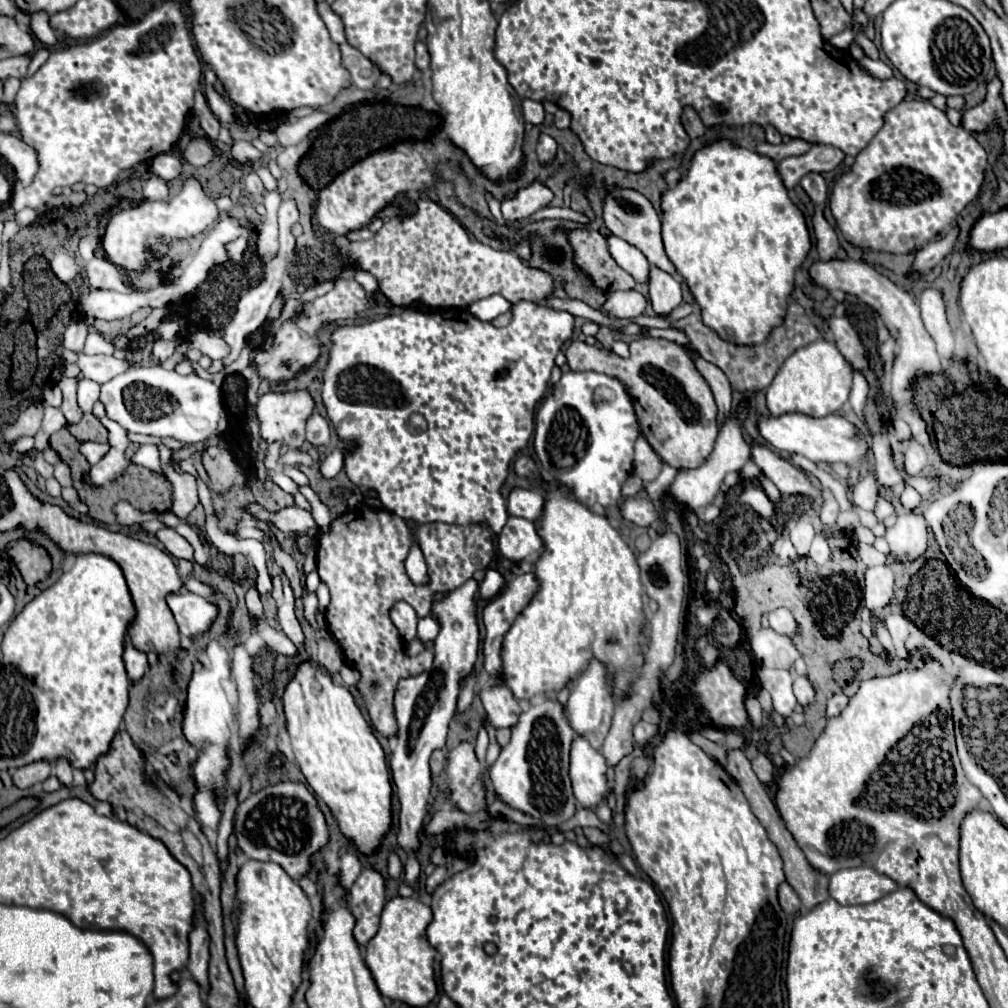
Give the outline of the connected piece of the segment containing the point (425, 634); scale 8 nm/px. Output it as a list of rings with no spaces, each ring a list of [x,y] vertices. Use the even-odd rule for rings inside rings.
[[[430,613],[426,617],[420,617],[418,619],[418,639],[432,641],[432,639],[436,639],[438,631],[440,631],[440,623]]]

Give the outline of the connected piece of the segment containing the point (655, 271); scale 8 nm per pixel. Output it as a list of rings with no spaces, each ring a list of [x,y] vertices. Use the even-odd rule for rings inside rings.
[[[650,265],[648,273],[648,289],[650,289],[650,301],[656,313],[670,315],[672,309],[676,309],[682,301],[680,281],[672,277],[670,273]]]

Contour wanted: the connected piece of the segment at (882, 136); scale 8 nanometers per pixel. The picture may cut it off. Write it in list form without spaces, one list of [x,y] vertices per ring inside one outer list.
[[[902,101],[898,103],[894,109],[890,109],[886,115],[884,115],[884,125],[882,129],[876,133],[876,137],[856,155],[854,159],[854,165],[850,167],[848,173],[842,173],[836,183],[834,183],[834,191],[830,195],[830,209],[832,209],[832,215],[836,219],[836,225],[838,229],[842,231],[844,239],[848,243],[852,243],[854,247],[858,249],[868,249],[868,251],[886,251],[886,253],[908,253],[916,247],[922,247],[926,245],[934,235],[942,233],[944,229],[952,227],[956,223],[956,217],[962,213],[962,209],[972,203],[978,193],[980,193],[980,187],[982,187],[982,181],[984,181],[984,169],[986,169],[986,151],[980,147],[980,143],[968,133],[964,131],[962,127],[954,127],[948,117],[944,115],[944,111],[936,109],[934,105],[930,105],[928,101]]]

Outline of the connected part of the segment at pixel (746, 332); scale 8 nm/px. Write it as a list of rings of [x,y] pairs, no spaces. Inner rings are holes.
[[[716,141],[700,149],[688,175],[662,197],[662,241],[668,259],[684,277],[694,295],[702,321],[722,339],[736,345],[764,343],[770,331],[782,325],[796,269],[810,251],[810,233],[802,211],[788,199],[776,163],[750,149],[736,149],[730,141]]]

